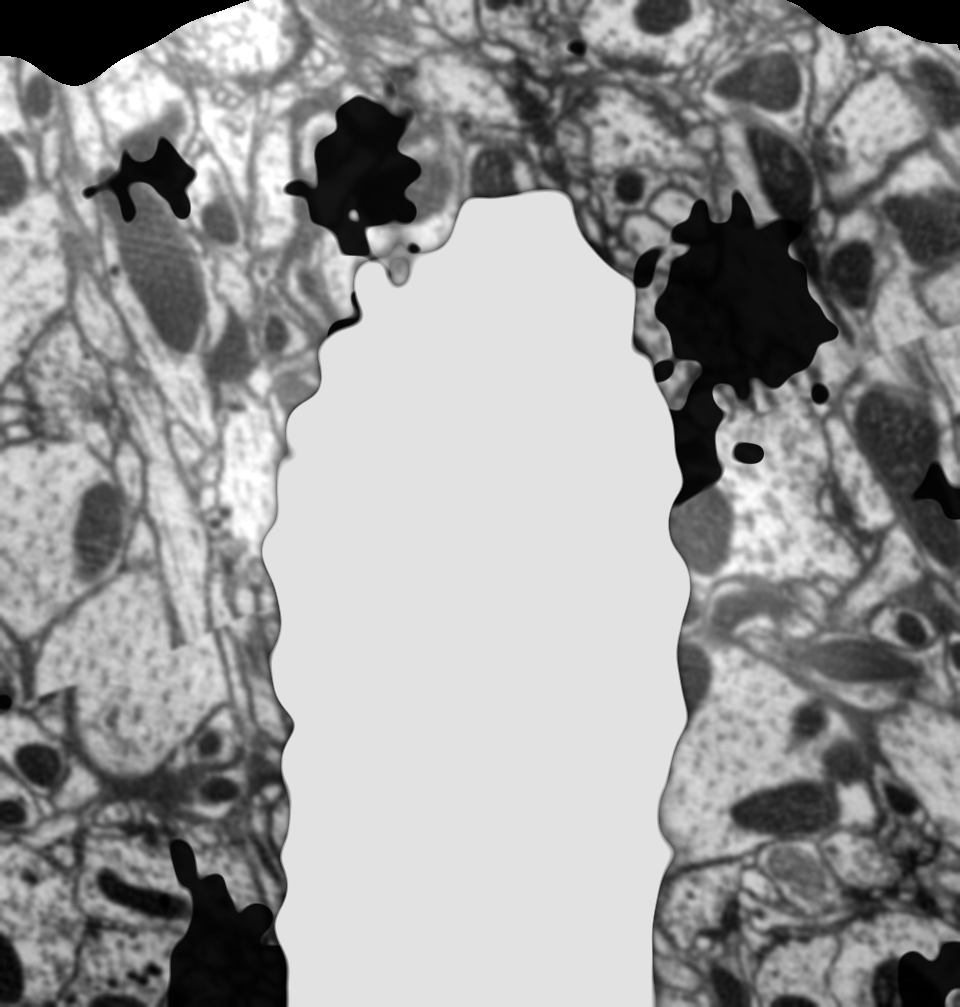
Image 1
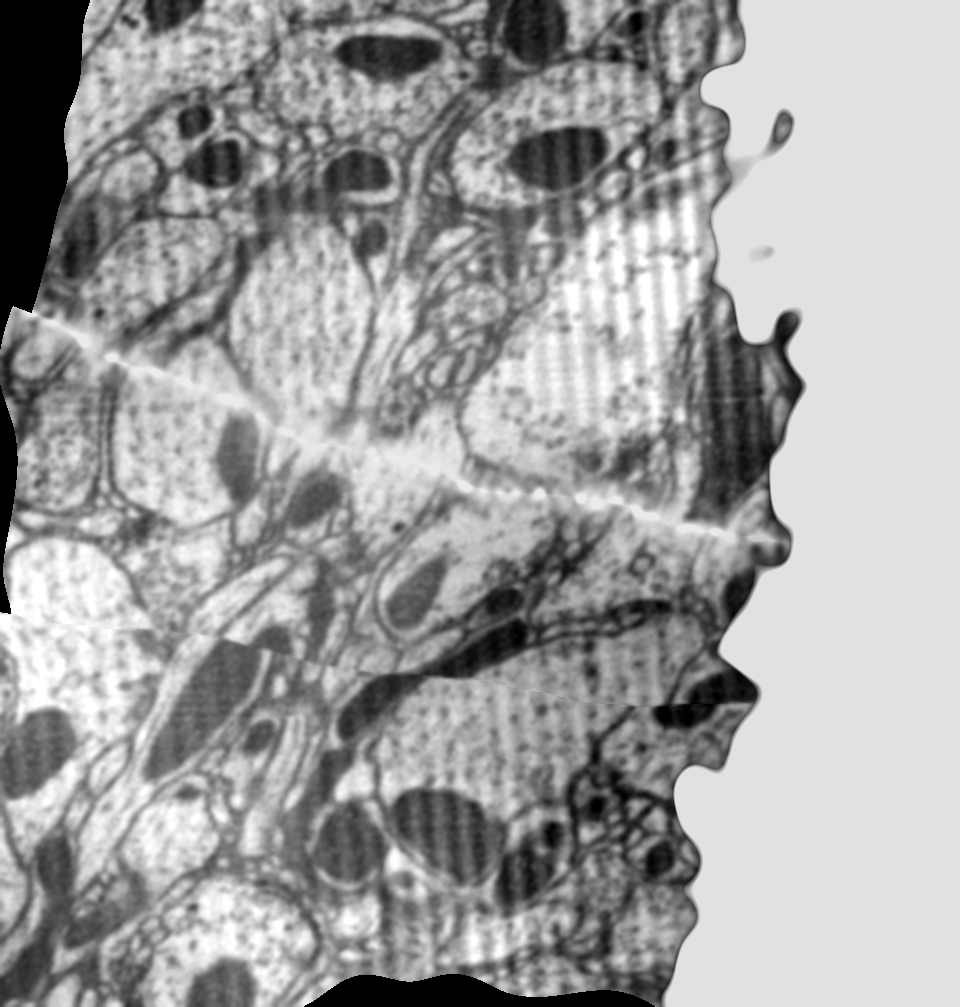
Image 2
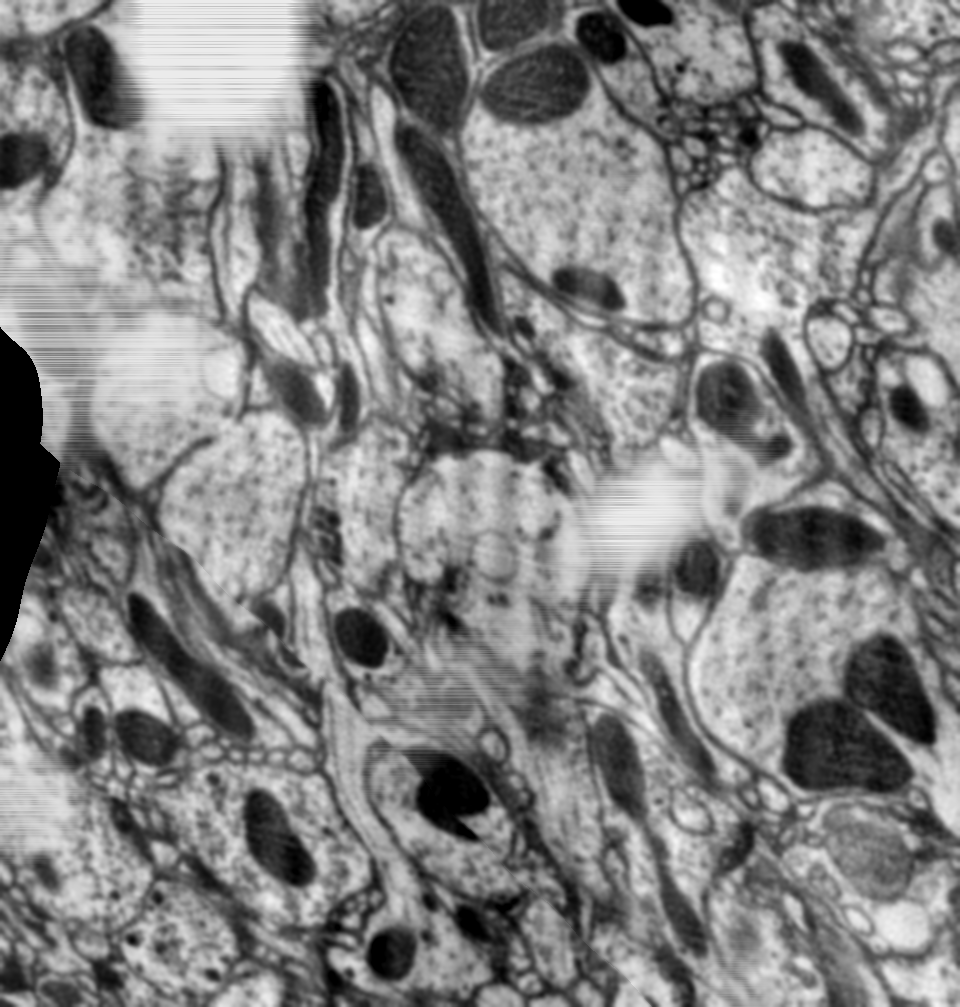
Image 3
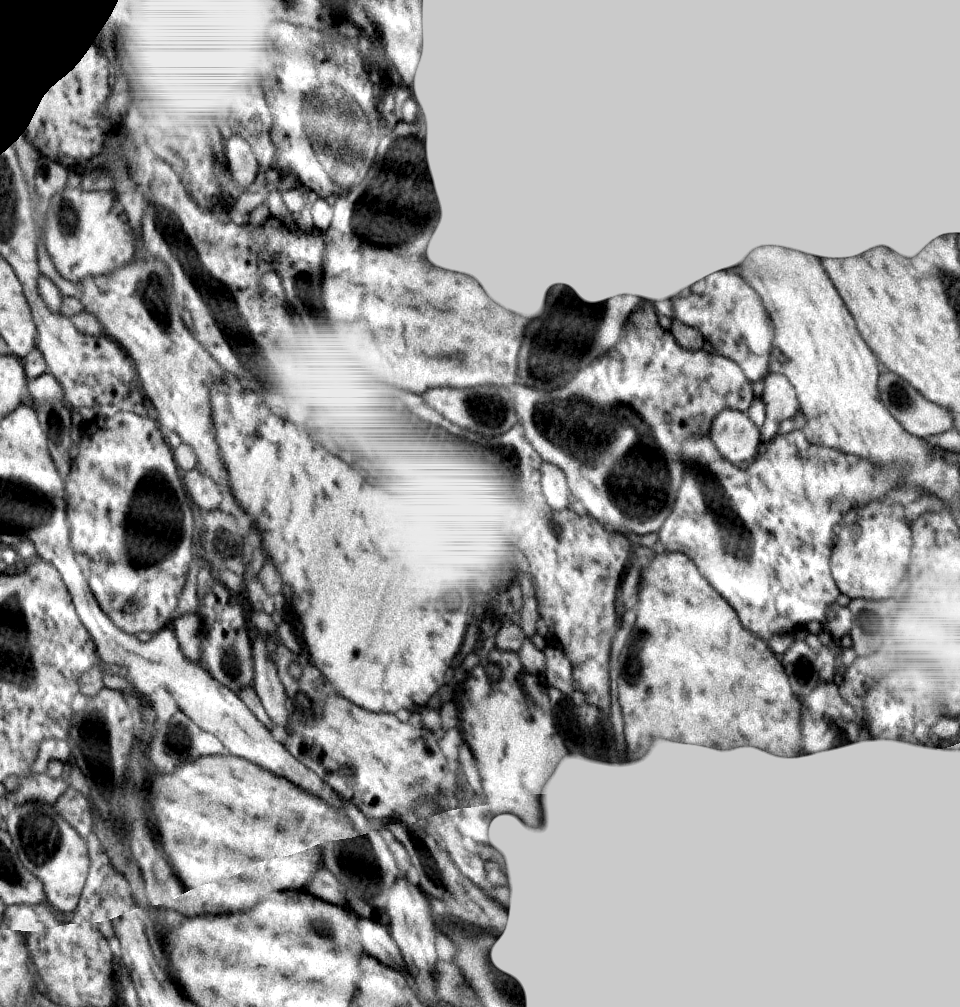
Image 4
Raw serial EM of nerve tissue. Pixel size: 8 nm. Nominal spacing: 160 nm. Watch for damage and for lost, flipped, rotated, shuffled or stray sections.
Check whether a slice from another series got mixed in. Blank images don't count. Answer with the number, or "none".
none

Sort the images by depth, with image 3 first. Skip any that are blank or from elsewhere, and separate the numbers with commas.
3, 4, 2, 1

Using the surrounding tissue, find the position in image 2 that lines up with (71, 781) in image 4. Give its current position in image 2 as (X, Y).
(293, 171)

